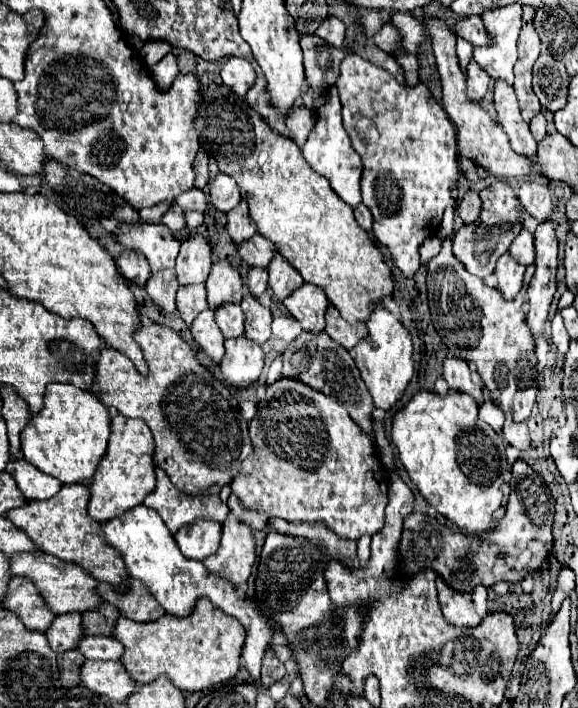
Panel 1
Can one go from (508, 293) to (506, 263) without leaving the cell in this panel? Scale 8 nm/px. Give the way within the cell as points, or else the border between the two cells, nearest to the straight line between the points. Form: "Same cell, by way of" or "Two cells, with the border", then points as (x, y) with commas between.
Same cell, by way of (510, 278)

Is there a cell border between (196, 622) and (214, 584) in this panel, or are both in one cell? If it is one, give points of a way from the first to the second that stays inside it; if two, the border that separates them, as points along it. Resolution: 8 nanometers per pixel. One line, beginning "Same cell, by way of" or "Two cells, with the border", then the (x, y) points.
Two cells, with the border (170, 615), (180, 618), (188, 617), (191, 613), (194, 613), (197, 601), (207, 598), (213, 602), (213, 605), (216, 605), (230, 616)

